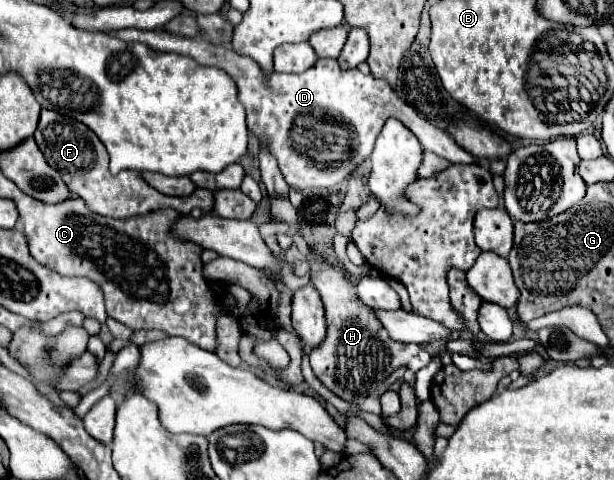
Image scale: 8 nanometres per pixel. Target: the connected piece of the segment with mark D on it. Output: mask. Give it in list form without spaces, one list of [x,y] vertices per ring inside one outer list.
[[[112,31],[110,35],[122,41],[146,41],[152,49],[174,51],[190,55],[196,63],[218,67],[226,71],[236,87],[238,99],[246,109],[248,129],[254,131],[260,141],[266,141],[278,159],[280,171],[286,183],[294,189],[332,189],[350,177],[354,167],[362,165],[372,153],[374,141],[388,117],[396,117],[418,137],[424,151],[432,151],[450,163],[470,165],[478,159],[464,151],[442,129],[422,119],[410,105],[406,105],[392,87],[372,75],[364,75],[358,69],[342,71],[336,59],[318,59],[314,67],[302,75],[272,73],[270,79],[258,71],[254,59],[234,53],[230,47],[216,47],[206,41],[196,41],[166,31]]]

